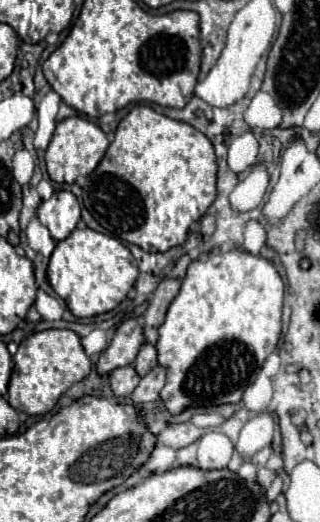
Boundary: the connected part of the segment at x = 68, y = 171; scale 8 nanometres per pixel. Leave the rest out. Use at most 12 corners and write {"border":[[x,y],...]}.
{"border":[[91,121],[57,123],[45,151],[55,183],[89,175],[109,147]]}

